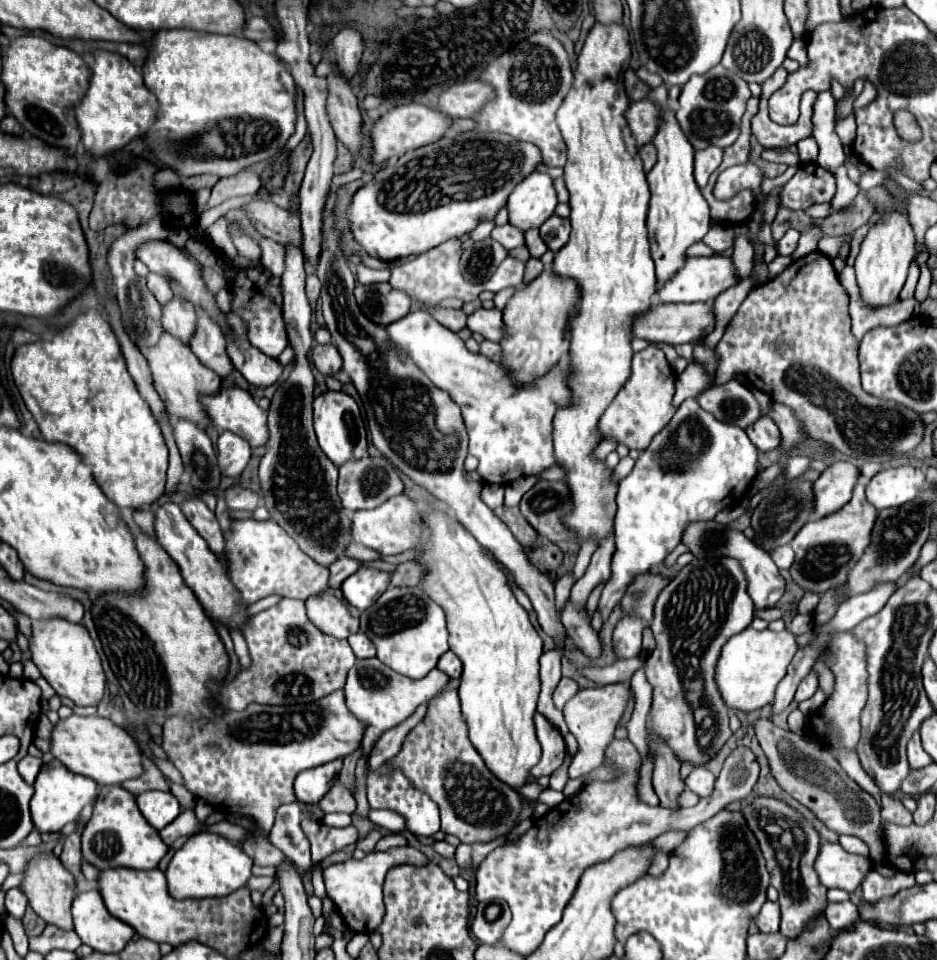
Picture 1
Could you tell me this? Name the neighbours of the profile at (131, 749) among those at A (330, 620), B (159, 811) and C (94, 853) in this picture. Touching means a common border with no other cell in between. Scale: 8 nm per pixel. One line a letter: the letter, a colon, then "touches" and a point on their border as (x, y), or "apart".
A: apart
B: apart
C: touches (110, 784)

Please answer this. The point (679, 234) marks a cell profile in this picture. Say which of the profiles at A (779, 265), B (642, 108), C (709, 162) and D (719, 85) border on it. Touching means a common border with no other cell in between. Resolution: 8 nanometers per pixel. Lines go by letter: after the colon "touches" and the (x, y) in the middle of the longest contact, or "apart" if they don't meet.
A: apart
B: touches (657, 116)
C: touches (693, 172)
D: touches (683, 131)

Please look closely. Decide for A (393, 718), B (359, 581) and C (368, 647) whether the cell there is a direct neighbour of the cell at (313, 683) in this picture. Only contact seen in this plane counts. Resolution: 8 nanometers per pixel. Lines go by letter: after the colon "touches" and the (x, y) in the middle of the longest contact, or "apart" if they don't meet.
A: touches (347, 673)
B: apart
C: touches (351, 649)

